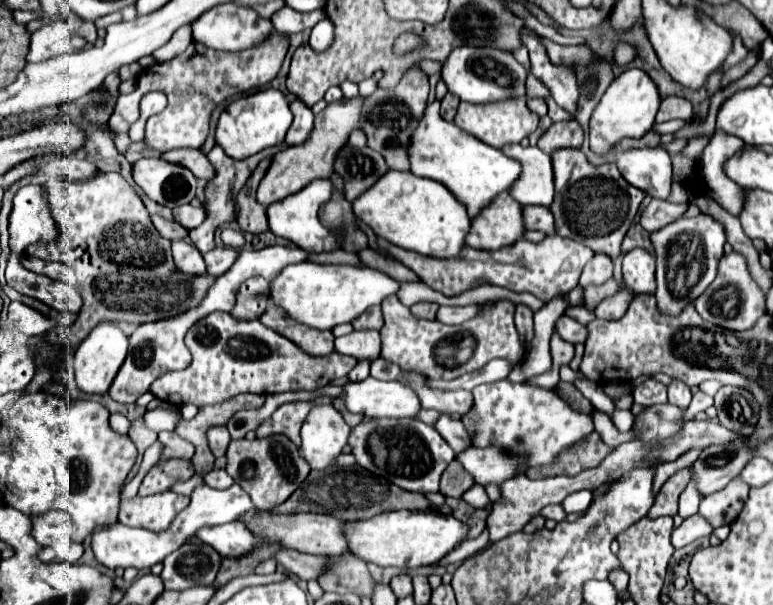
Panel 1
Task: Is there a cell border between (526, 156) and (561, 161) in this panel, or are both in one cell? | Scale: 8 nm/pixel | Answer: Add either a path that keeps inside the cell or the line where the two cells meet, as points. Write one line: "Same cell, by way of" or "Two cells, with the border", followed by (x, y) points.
Two cells, with the border (549, 206), (552, 204), (555, 193), (554, 172), (552, 167), (551, 156)

